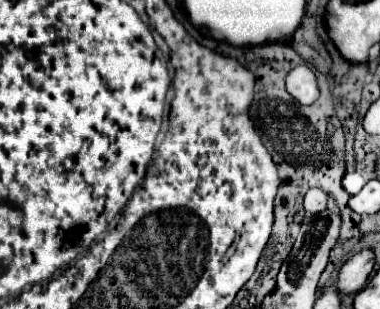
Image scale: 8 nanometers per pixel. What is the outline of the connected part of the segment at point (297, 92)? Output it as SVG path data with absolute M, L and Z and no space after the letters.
M298 65L286 75L286 91L302 105L314 103L318 99L318 83L308 65Z

